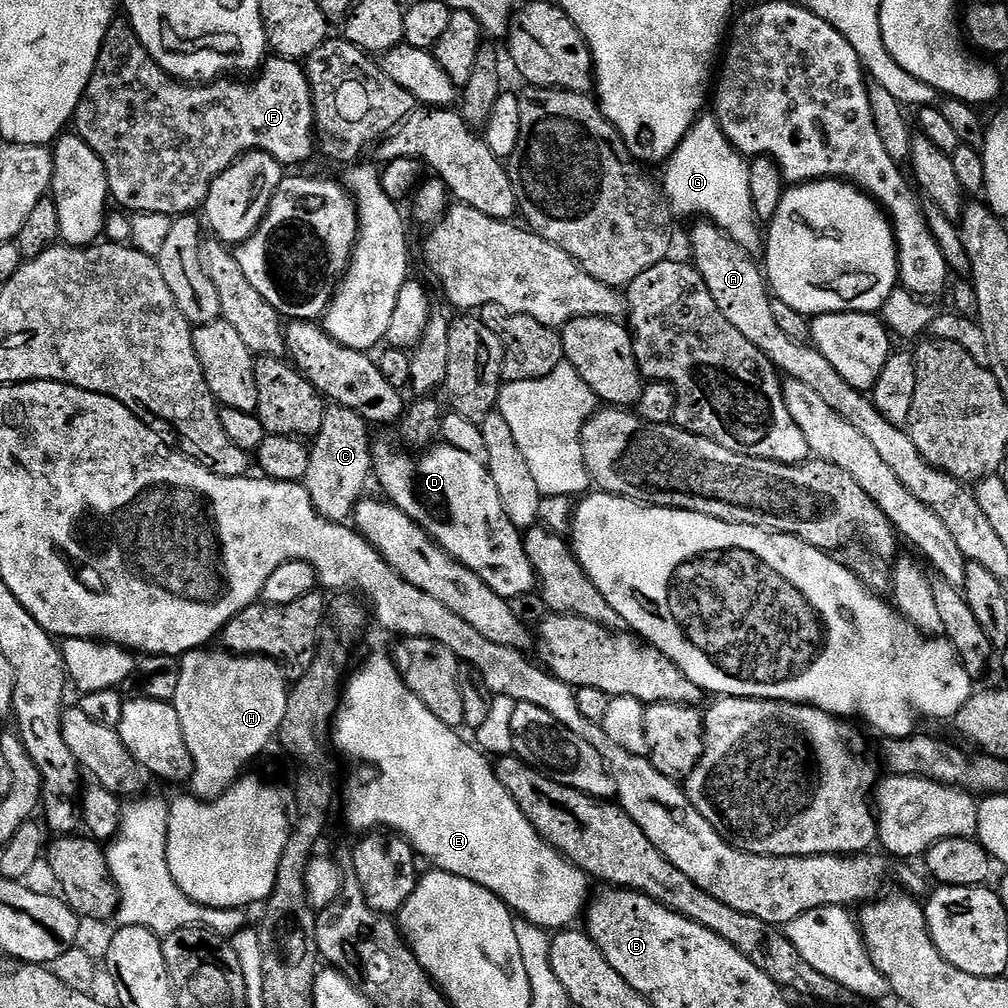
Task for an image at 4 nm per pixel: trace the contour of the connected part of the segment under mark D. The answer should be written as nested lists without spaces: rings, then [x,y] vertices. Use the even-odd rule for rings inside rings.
[[[377,439],[372,445],[374,480],[380,483],[385,492],[381,493],[390,503],[422,526],[443,552],[449,552],[462,566],[474,570],[503,600],[533,591],[537,587],[536,575],[526,558],[524,537],[521,529],[506,518],[487,463],[443,442],[419,455],[404,452],[392,452],[388,440]]]

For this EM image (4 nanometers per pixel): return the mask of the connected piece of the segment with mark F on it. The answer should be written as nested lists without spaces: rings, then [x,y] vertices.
[[[117,18],[112,21],[112,25],[106,30],[106,38],[102,42],[102,50],[98,54],[98,62],[94,66],[94,74],[88,83],[88,89],[84,92],[84,98],[78,102],[74,117],[74,132],[88,143],[90,150],[102,158],[106,178],[108,179],[108,194],[113,201],[121,204],[123,211],[128,214],[160,214],[171,218],[187,216],[201,211],[206,202],[206,194],[210,194],[210,186],[218,174],[222,174],[237,158],[244,156],[247,152],[265,152],[270,154],[282,166],[288,164],[304,164],[312,156],[312,151],[316,148],[318,133],[316,131],[316,115],[314,114],[314,102],[312,101],[312,91],[305,65],[299,60],[288,60],[285,56],[273,55],[265,59],[255,73],[253,84],[247,84],[244,78],[221,78],[206,84],[189,84],[183,80],[175,78],[142,46],[138,34],[127,19]]]

